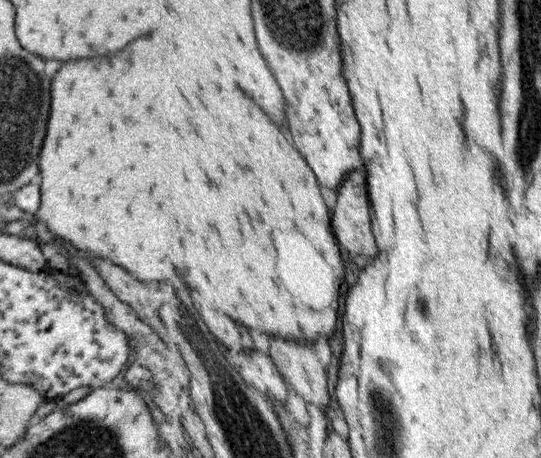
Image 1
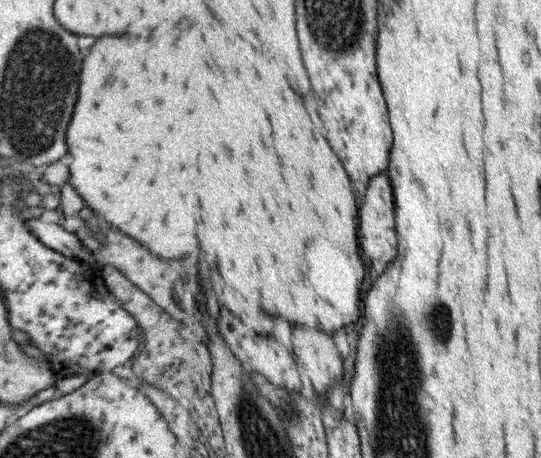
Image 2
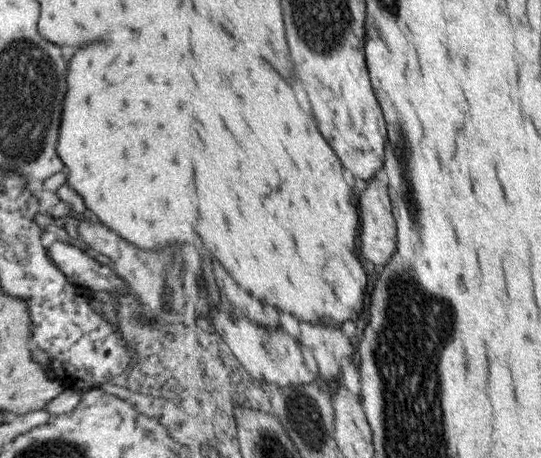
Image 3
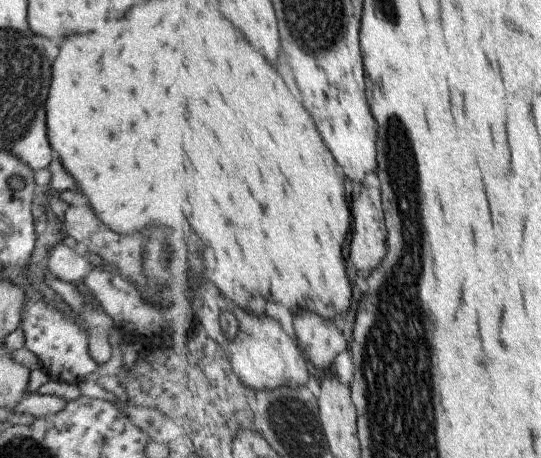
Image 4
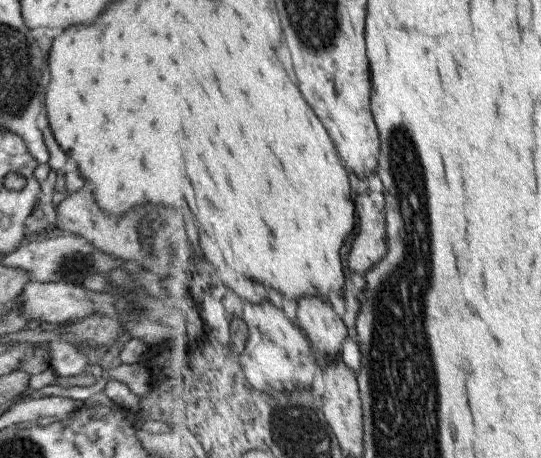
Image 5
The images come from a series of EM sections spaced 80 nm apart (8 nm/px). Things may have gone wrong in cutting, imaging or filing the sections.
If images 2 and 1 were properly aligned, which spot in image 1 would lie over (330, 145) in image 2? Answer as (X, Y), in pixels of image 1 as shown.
(299, 144)

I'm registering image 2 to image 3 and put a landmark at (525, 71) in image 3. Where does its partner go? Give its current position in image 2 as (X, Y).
(535, 81)

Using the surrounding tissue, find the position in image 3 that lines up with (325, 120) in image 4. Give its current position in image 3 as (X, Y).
(334, 118)

